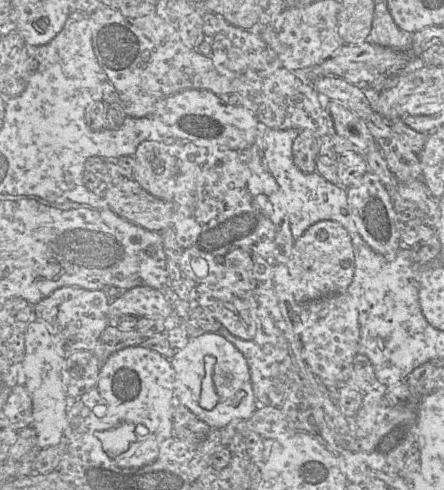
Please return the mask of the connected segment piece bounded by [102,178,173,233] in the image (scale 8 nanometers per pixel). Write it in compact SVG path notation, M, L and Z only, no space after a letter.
M133 178L105 185L102 197L117 215L144 229L161 233L172 227L172 201L153 196Z

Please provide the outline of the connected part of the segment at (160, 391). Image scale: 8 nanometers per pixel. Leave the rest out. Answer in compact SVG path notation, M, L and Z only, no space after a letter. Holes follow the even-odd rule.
M141 345L123 348L101 363L96 387L104 399L107 412L103 417L89 412L87 431L101 441L104 451L121 468L150 465L159 446L174 436L173 407L175 399L175 372L171 362L158 352ZM136 425L143 425L149 433L138 438ZM131 446L131 449L129 447Z

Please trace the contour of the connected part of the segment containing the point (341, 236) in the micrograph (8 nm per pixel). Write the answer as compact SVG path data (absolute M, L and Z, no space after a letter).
M318 221L309 226L293 245L289 262L293 297L297 302L310 302L323 296L346 292L353 279L354 269L355 257L348 231L336 221Z

